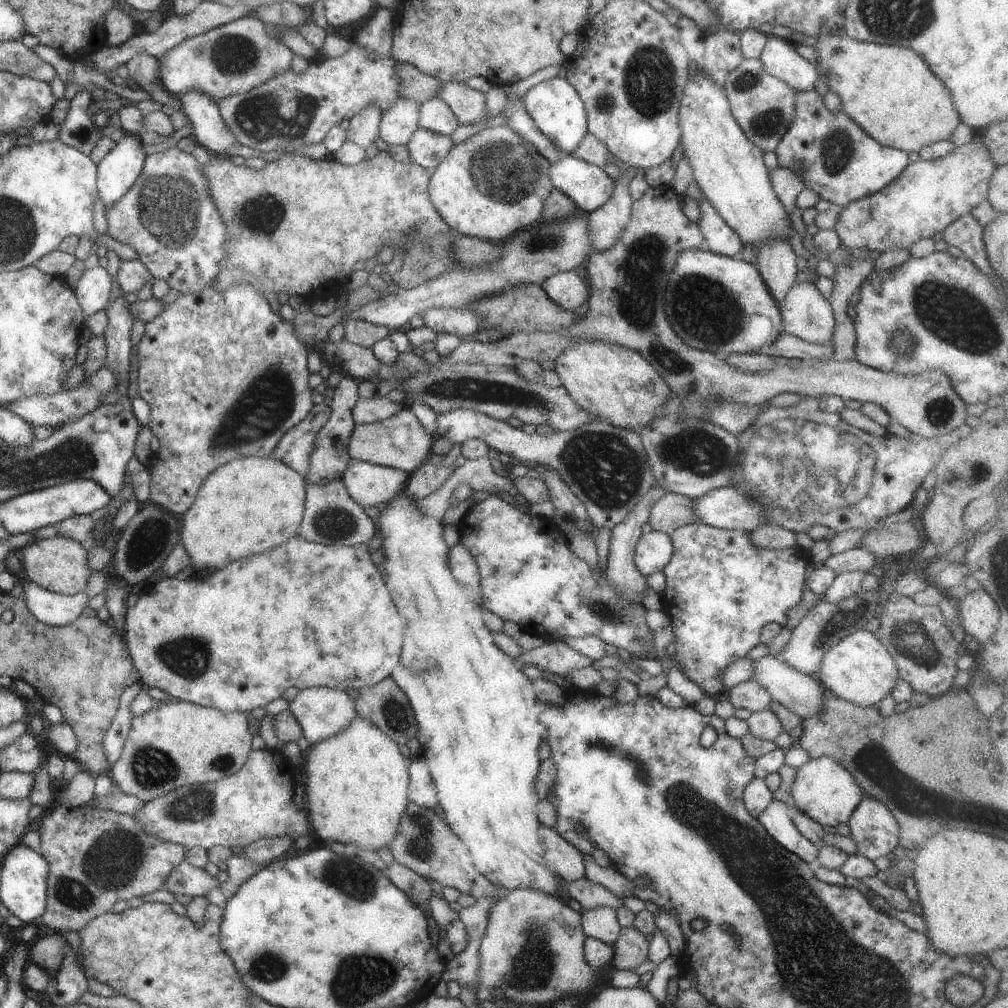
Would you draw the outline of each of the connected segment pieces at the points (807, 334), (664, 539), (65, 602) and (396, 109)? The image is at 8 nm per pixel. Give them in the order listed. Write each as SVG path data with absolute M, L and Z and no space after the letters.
M793 282L779 302L778 312L785 324L784 333L804 342L831 341L833 312L813 283Z
M651 530L647 534L641 534L635 542L632 562L643 577L649 577L667 565L671 554L673 554L673 548L669 536L663 532Z
M21 578L20 583L24 607L42 624L64 626L73 622L81 610L87 607L87 596L83 591L67 596L43 590L26 579Z
M395 98L393 106L387 106L387 110L380 114L379 138L389 146L406 145L418 129L419 108L411 100Z

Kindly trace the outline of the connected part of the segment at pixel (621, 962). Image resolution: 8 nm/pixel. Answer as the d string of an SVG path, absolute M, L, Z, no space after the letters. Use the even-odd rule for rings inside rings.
M632 927L621 929L613 945L611 964L616 969L634 971L637 966L647 959L648 943L645 937Z

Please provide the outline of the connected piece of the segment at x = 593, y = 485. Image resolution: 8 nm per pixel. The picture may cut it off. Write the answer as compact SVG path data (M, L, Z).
M468 409L449 410L437 412L434 436L445 438L451 444L479 438L489 449L511 454L515 461L529 461L531 466L541 465L547 470L555 470L571 493L579 498L594 528L603 526L612 530L653 485L638 433L602 420L585 422L571 432L525 434L509 426L506 420L499 421Z

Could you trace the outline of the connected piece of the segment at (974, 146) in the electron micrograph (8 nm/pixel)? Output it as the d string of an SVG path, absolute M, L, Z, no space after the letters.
M975 135L971 142L953 145L939 158L917 160L882 190L849 206L839 209L839 218L833 229L842 248L882 252L891 248L909 250L921 238L931 238L953 220L970 213L986 199L989 178L993 173L993 160Z

